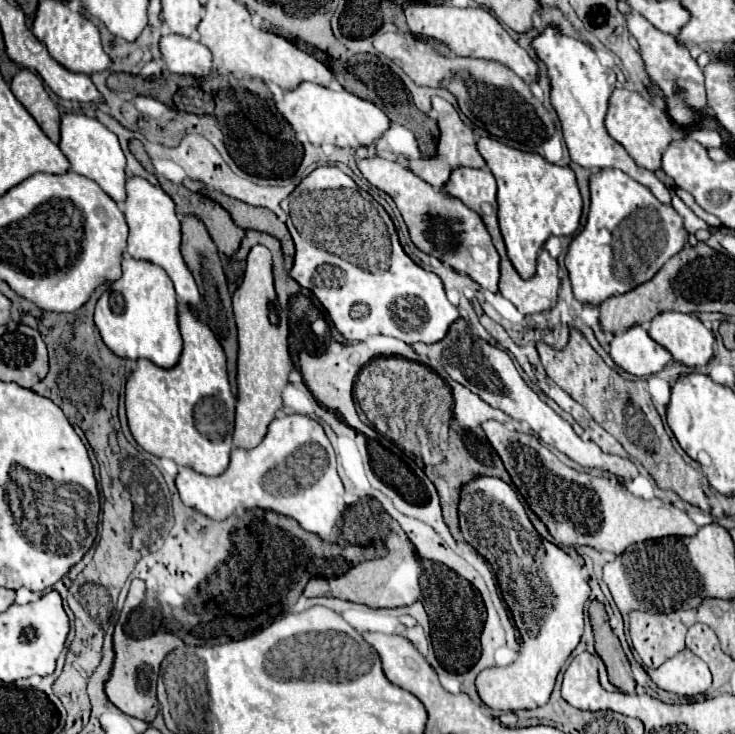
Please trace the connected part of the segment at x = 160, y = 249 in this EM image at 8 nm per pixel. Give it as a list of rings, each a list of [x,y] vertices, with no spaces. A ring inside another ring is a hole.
[[[129,176],[125,190],[127,190],[127,198],[123,202],[123,212],[129,226],[127,252],[137,260],[147,260],[161,266],[173,280],[175,290],[177,290],[177,300],[181,304],[191,304],[191,306],[199,304],[201,296],[199,296],[197,284],[179,252],[181,230],[179,230],[179,220],[175,216],[175,204],[171,196],[167,196],[159,186],[153,186],[141,176]]]

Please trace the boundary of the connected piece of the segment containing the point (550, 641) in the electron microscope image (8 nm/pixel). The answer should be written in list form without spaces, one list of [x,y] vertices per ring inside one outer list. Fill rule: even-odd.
[[[477,476],[463,484],[459,526],[465,542],[491,564],[521,632],[519,658],[503,668],[485,668],[475,678],[479,698],[489,708],[503,712],[543,706],[553,692],[561,666],[583,634],[583,606],[591,588],[581,576],[581,566],[559,546],[539,536],[515,490],[495,476]]]

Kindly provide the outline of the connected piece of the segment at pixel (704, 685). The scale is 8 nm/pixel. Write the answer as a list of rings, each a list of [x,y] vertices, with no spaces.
[[[667,660],[659,668],[645,668],[645,672],[659,688],[683,696],[703,694],[711,686],[709,668],[697,668],[697,664],[681,664],[681,660]]]

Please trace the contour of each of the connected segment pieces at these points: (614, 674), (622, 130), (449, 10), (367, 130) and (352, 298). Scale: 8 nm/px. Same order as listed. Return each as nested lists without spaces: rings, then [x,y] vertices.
[[[593,600],[589,604],[589,618],[591,618],[593,634],[595,634],[595,650],[607,666],[611,684],[615,684],[625,694],[633,694],[635,680],[631,676],[631,666],[619,644],[619,638],[613,634],[611,626],[609,626],[605,606],[601,602]]]
[[[615,88],[611,94],[605,126],[607,126],[607,132],[611,134],[611,138],[615,138],[627,150],[627,154],[635,160],[635,164],[641,168],[647,168],[647,170],[661,168],[663,152],[667,150],[673,136],[681,130],[667,116],[667,112],[663,108],[657,108],[651,102],[647,102],[643,96],[639,96],[637,92],[629,92],[623,88]]]
[[[409,4],[405,6],[405,16],[409,30],[413,34],[423,34],[445,42],[457,56],[473,56],[485,60],[497,60],[509,66],[523,80],[537,78],[537,64],[531,62],[529,54],[505,32],[505,28],[495,20],[495,16],[485,8],[455,8],[447,4]]]
[[[297,84],[293,90],[285,90],[283,98],[275,102],[279,114],[291,124],[295,132],[307,134],[311,144],[335,144],[343,148],[371,146],[387,128],[389,118],[373,102],[357,98],[345,88],[323,88],[321,84]]]
[[[319,166],[299,184],[329,184],[329,188],[319,192],[295,190],[281,202],[283,212],[289,216],[287,228],[295,242],[295,262],[289,274],[297,284],[309,288],[317,296],[335,328],[347,340],[365,340],[373,334],[387,334],[407,344],[439,342],[447,334],[449,324],[459,318],[459,310],[447,300],[439,276],[421,268],[405,254],[385,208],[337,166]]]

